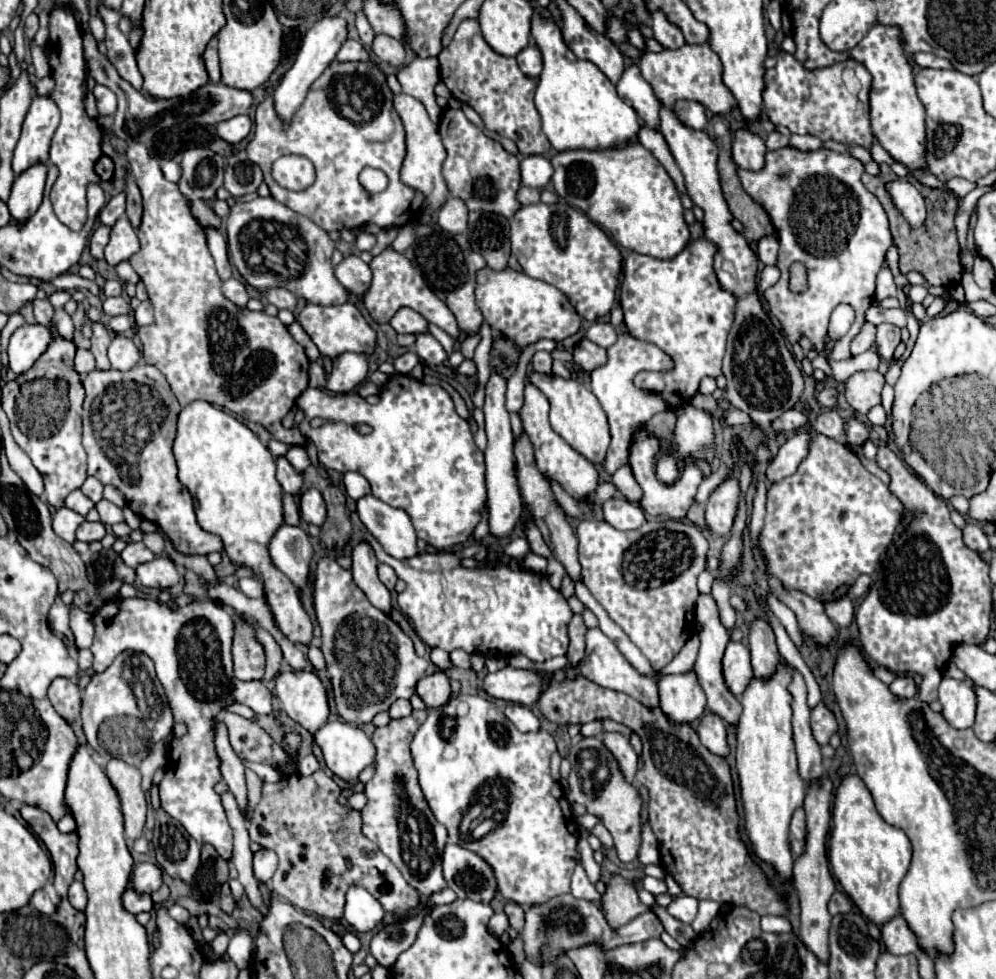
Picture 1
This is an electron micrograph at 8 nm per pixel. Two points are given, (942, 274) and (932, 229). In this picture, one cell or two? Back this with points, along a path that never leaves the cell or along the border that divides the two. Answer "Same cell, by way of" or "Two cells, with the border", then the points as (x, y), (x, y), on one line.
Same cell, by way of (939, 252)

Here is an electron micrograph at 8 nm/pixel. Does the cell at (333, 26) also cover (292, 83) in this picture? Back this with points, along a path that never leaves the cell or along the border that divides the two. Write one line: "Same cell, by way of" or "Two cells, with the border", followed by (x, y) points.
Same cell, by way of (312, 52)

